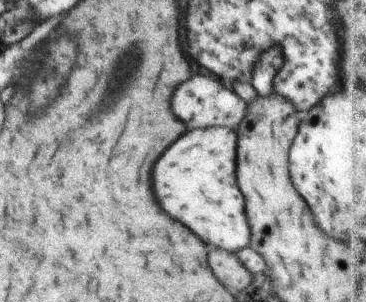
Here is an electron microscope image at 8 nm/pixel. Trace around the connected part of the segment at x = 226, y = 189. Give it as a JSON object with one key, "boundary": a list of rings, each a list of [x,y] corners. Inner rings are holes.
{"boundary":[[[225,126],[192,129],[161,155],[153,169],[153,187],[161,207],[171,217],[183,221],[205,245],[215,245],[231,253],[251,243],[245,198],[236,181],[237,143],[236,129]]]}

